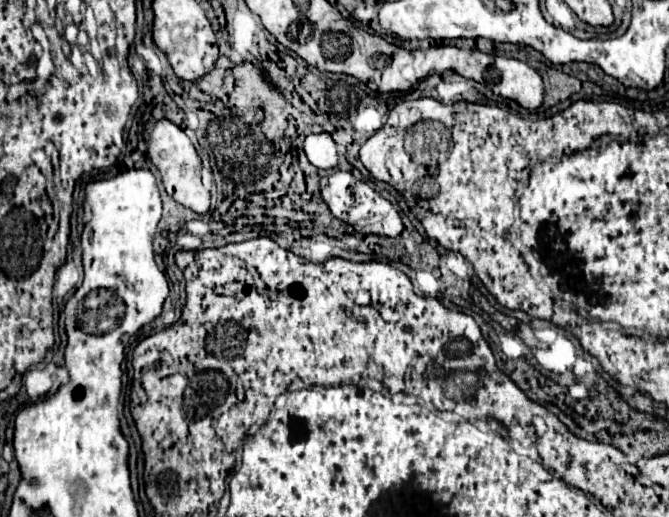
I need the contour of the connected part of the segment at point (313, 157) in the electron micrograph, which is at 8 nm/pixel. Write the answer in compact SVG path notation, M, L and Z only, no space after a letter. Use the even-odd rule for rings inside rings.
M320 132L320 134L310 134L304 140L304 152L308 160L322 170L332 170L338 166L338 152L336 152L336 142L332 140L330 134Z

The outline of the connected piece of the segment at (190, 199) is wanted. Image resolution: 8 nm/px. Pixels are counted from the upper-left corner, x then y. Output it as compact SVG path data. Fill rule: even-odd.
M160 120L156 122L152 134L150 134L150 144L148 144L148 158L152 164L158 168L162 176L162 184L178 204L194 210L196 214L206 214L210 210L210 190L202 184L202 162L200 156L190 142L190 138L184 134L182 128L178 128L170 120Z

